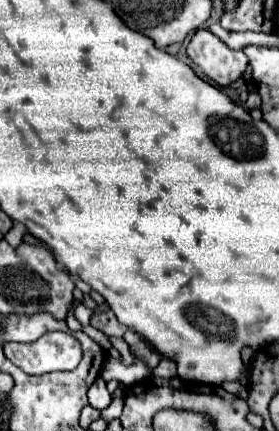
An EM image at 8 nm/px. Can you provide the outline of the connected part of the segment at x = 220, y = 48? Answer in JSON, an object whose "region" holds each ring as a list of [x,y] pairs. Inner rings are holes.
{"region":[[[199,29],[191,37],[187,45],[187,55],[193,59],[197,67],[201,67],[201,71],[211,81],[215,81],[221,87],[231,85],[235,79],[239,79],[247,67],[245,53],[229,49],[209,29]]]}

